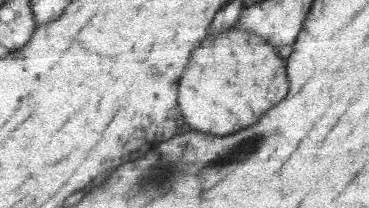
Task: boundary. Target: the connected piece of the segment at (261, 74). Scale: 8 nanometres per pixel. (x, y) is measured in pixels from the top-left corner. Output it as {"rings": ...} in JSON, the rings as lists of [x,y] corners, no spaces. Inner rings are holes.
{"rings":[[[241,24],[226,34],[210,34],[194,51],[193,59],[180,81],[179,105],[184,121],[193,130],[222,137],[254,126],[266,112],[270,112],[290,93],[291,82],[287,63],[278,51],[276,52],[276,47],[274,50],[274,46],[266,42],[265,38],[241,28]]]}

